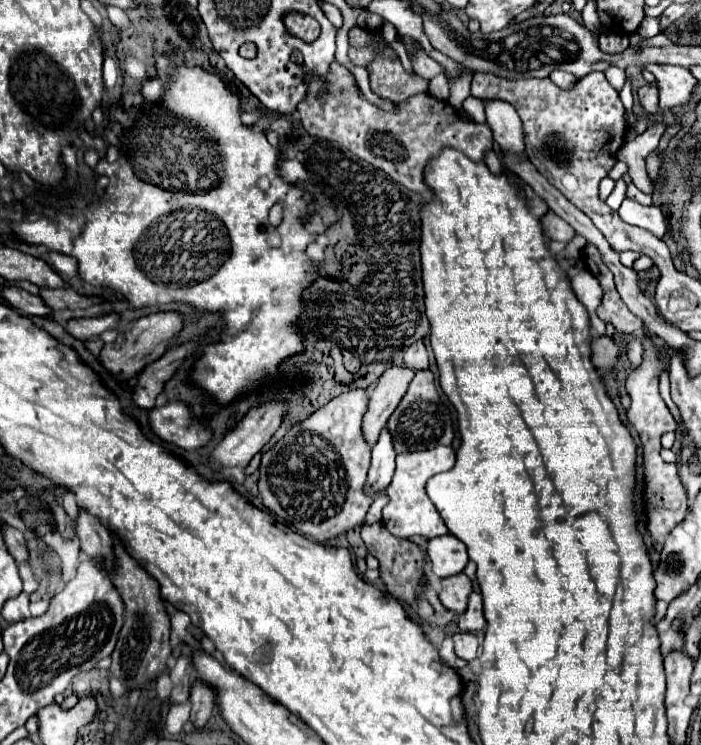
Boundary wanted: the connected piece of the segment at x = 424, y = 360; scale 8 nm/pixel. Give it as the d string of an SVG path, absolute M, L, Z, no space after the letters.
M418 340L418 342L414 342L414 344L410 344L410 346L406 348L406 352L404 352L404 362L406 362L406 366L410 366L410 368L414 366L416 370L422 370L424 366L428 366L428 352L426 352L422 340Z

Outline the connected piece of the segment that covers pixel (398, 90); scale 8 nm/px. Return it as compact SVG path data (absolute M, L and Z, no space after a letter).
M386 46L382 54L370 64L370 86L380 98L404 102L408 96L428 92L428 82L416 74L404 72L394 50Z

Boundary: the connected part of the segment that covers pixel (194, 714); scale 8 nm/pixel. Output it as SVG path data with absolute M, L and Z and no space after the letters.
M196 682L190 692L190 702L192 702L190 722L194 724L194 728L204 728L214 708L214 692L206 684Z

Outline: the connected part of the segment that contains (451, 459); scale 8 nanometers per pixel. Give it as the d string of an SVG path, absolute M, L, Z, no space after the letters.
M448 446L420 450L420 452L404 452L396 456L396 472L386 490L386 494L390 496L390 502L384 508L384 526L388 528L390 534L394 534L396 538L410 538L410 536L422 534L430 540L434 536L442 536L448 532L448 526L444 526L442 516L438 514L436 506L430 502L426 494L426 482L438 472L452 470L454 462L456 462L456 452L454 448L448 448Z

